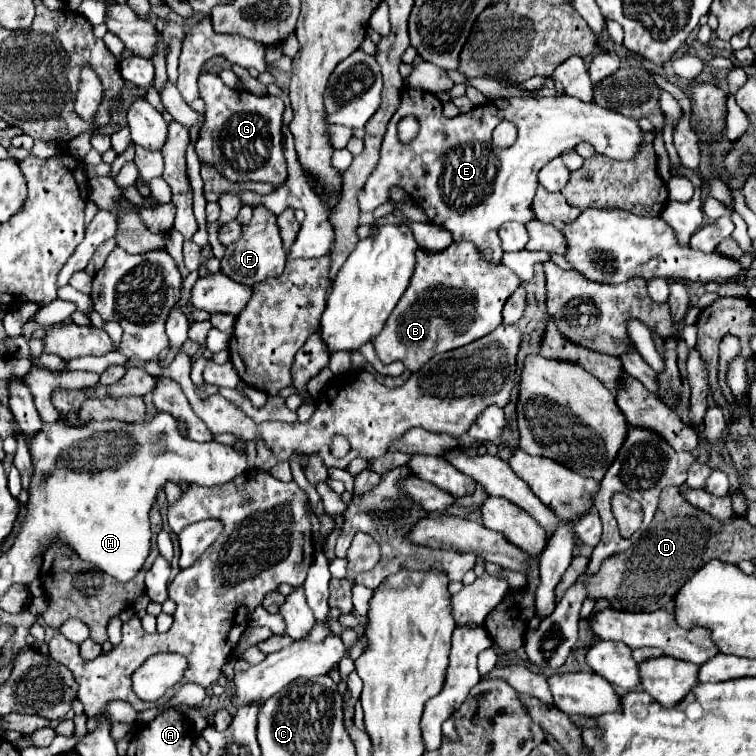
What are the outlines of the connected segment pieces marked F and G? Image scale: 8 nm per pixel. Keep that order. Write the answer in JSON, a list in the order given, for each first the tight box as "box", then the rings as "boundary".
[{"box":[221,206,287,286],"boundary":[[[255,206],[251,220],[241,230],[241,238],[225,248],[225,256],[221,258],[221,270],[225,276],[229,276],[239,284],[255,286],[269,276],[281,276],[285,268],[285,260],[287,260],[287,252],[281,244],[277,216],[263,206]]]},{"box":[195,74,287,184],"boundary":[[[201,74],[199,98],[205,102],[205,124],[195,144],[203,164],[213,164],[221,176],[231,182],[269,182],[281,184],[287,180],[287,162],[283,160],[281,116],[283,100],[277,96],[255,96],[247,90],[227,88],[217,74]]]}]

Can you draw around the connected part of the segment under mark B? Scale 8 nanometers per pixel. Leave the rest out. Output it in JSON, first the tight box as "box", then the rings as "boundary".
{"box":[373,242,521,372],"boundary":[[[471,242],[451,244],[449,248],[435,254],[417,250],[417,264],[415,264],[415,274],[411,278],[411,284],[401,296],[393,314],[387,318],[383,332],[375,336],[373,340],[375,352],[383,364],[401,360],[407,370],[417,372],[419,368],[423,368],[423,364],[427,364],[427,360],[431,360],[431,356],[471,344],[483,338],[485,334],[489,334],[491,330],[495,330],[501,324],[501,310],[505,300],[519,286],[521,286],[519,278],[509,268],[505,268],[503,264],[489,264],[487,260],[483,260],[479,256],[479,250]]]}

